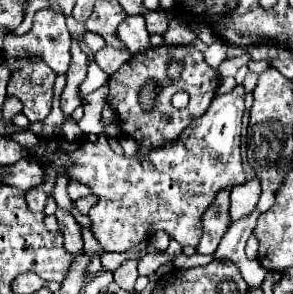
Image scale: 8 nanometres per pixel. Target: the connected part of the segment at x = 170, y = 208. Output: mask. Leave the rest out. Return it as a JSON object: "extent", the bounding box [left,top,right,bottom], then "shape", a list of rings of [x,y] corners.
{"extent":[25,85,245,252],"shape":[[[243,85],[235,86],[233,92],[229,94],[217,94],[209,106],[209,110],[191,122],[187,130],[175,140],[163,146],[163,150],[155,150],[151,158],[139,162],[139,158],[127,158],[127,156],[117,156],[108,144],[108,137],[100,134],[96,142],[43,142],[35,150],[37,162],[45,168],[47,182],[35,190],[29,190],[25,194],[27,206],[33,212],[43,212],[45,208],[45,198],[51,194],[51,180],[55,178],[55,168],[63,166],[63,174],[67,178],[77,178],[85,184],[91,186],[91,192],[99,196],[99,202],[91,208],[88,217],[91,219],[91,232],[101,244],[105,252],[123,252],[139,242],[145,242],[151,234],[157,230],[165,230],[171,238],[175,238],[181,246],[197,246],[201,238],[201,214],[203,208],[207,208],[213,200],[215,194],[223,188],[233,188],[237,184],[245,182],[245,172],[241,166],[241,154],[239,154],[239,144],[241,144],[241,129],[243,112],[245,112],[245,90]]]}

